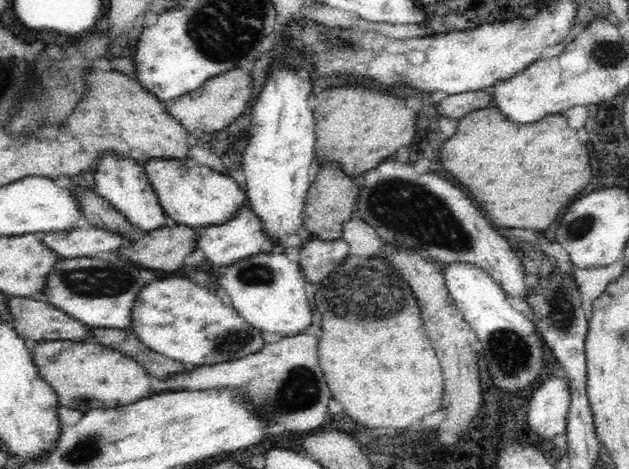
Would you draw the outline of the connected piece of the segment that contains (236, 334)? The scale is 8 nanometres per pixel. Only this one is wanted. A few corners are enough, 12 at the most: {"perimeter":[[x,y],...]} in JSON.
{"perimeter":[[146,284],[129,330],[184,365],[266,345],[220,291]]}

